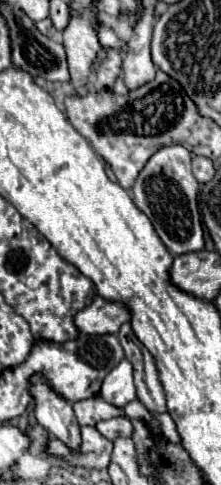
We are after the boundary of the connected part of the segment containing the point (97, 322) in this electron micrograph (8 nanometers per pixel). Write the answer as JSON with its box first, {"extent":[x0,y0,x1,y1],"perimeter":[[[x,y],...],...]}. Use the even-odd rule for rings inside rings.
{"extent":[74,296,130,334],"perimeter":[[[96,296],[90,306],[76,314],[74,322],[82,334],[116,334],[130,318],[130,308],[122,302],[110,302]]]}

